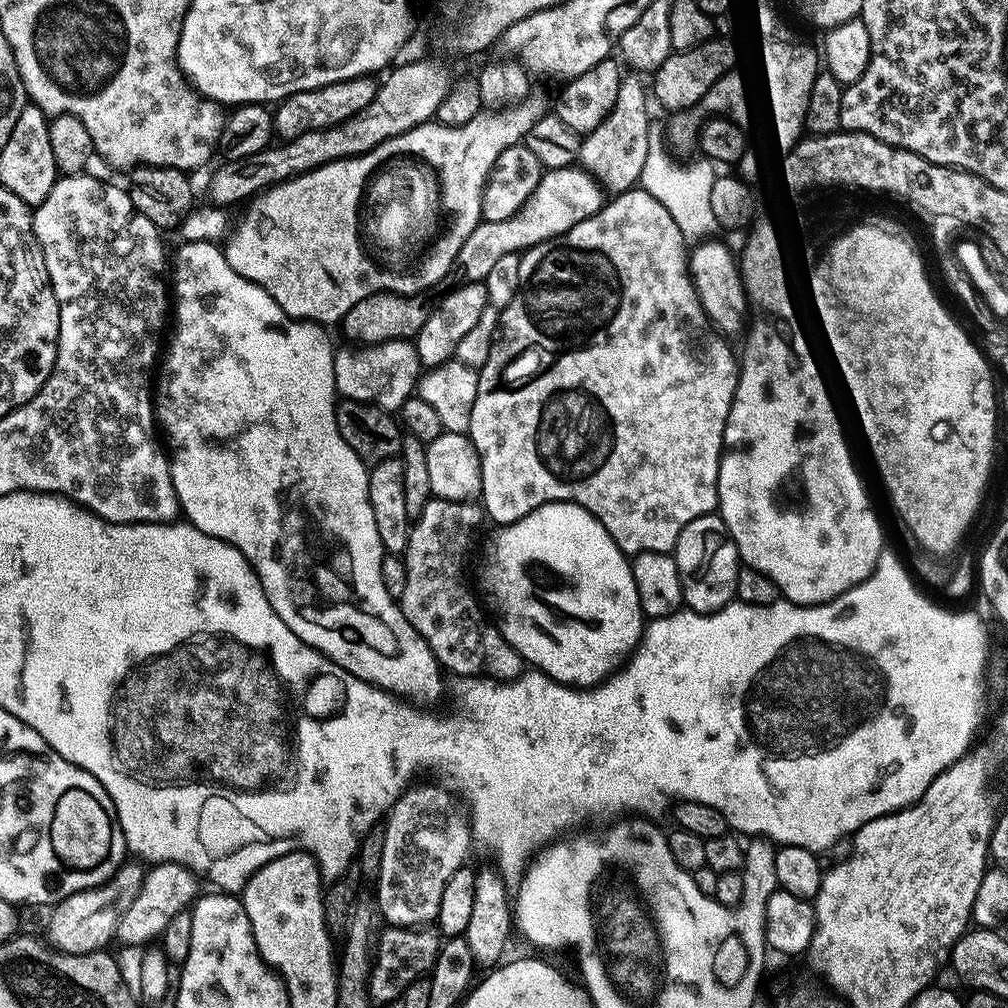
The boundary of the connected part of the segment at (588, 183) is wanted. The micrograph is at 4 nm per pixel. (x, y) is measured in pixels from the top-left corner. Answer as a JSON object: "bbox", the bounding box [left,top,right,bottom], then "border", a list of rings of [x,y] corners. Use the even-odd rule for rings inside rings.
{"bbox":[338,166,606,346],"border":[[[579,166],[567,168],[549,168],[543,173],[530,196],[510,218],[502,218],[502,222],[484,220],[473,228],[462,242],[462,250],[454,258],[450,270],[434,282],[434,286],[415,292],[413,296],[401,296],[390,292],[375,292],[363,298],[350,310],[338,324],[348,340],[356,346],[382,344],[391,340],[412,340],[427,319],[434,314],[436,308],[456,288],[464,284],[484,281],[486,274],[505,254],[525,253],[555,236],[569,232],[578,222],[590,218],[606,203],[606,192],[599,181]]]}

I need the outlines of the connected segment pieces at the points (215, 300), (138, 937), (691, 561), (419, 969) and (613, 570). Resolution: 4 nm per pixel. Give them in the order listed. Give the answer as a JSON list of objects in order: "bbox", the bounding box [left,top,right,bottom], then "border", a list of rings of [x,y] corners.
[{"bbox":[154,240,444,706],"border":[[[193,240],[179,246],[181,248],[177,250],[176,257],[173,260],[171,257],[170,260],[170,288],[174,293],[176,329],[172,332],[172,341],[169,344],[167,341],[166,351],[154,380],[154,420],[166,441],[168,469],[172,475],[172,485],[183,519],[202,530],[202,534],[210,534],[227,544],[233,544],[247,558],[262,586],[264,599],[270,602],[274,614],[278,614],[280,618],[280,623],[285,624],[288,631],[295,633],[299,640],[305,640],[311,648],[317,648],[327,660],[333,660],[339,668],[354,674],[362,682],[372,684],[383,692],[391,692],[404,702],[411,701],[416,706],[434,703],[444,692],[444,680],[440,677],[442,665],[430,650],[430,646],[418,634],[418,630],[414,630],[414,626],[406,622],[404,611],[383,585],[380,567],[386,551],[378,536],[374,510],[371,509],[370,496],[367,494],[370,468],[358,458],[358,454],[354,454],[354,450],[350,450],[346,438],[342,438],[338,430],[338,393],[332,361],[334,347],[332,348],[327,334],[324,333],[327,331],[318,323],[289,317],[273,297],[262,290],[262,286],[242,278],[242,274],[238,274],[234,266],[226,262],[224,255],[218,254],[217,245],[213,241]]]},{"bbox":[114,863,201,944],"border":[[[153,863],[144,875],[144,882],[134,902],[122,914],[114,936],[124,944],[148,944],[166,930],[174,914],[185,911],[201,895],[197,873],[184,864]]]},{"bbox":[674,514,742,614],"border":[[[719,514],[699,516],[684,527],[682,534],[678,534],[674,555],[678,578],[682,582],[684,604],[691,611],[707,614],[733,603],[742,561],[735,542],[728,535],[728,527]]]},{"bbox":[368,926,442,1006],"border":[[[388,926],[385,929],[385,932],[381,931],[378,936],[372,977],[368,983],[368,992],[372,995],[373,1005],[376,1006],[388,1005],[394,998],[398,998],[398,994],[402,994],[402,990],[406,990],[406,986],[427,977],[436,965],[442,943],[441,933],[432,926]]]},{"bbox":[480,502,646,688],"border":[[[570,502],[543,504],[518,522],[497,527],[495,531],[484,552],[480,584],[484,587],[483,603],[498,621],[506,642],[510,642],[525,665],[545,672],[558,684],[573,688],[603,684],[636,651],[646,627],[629,557],[606,534],[602,522]]]}]

